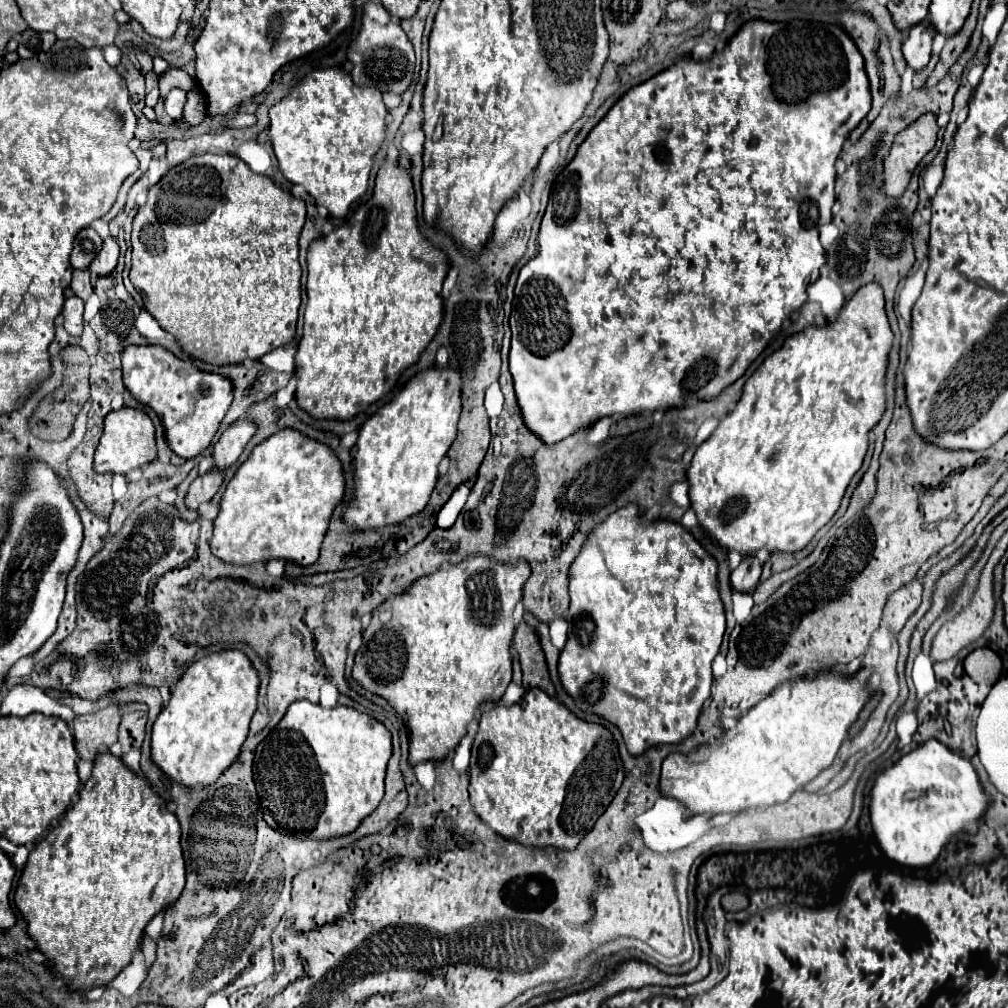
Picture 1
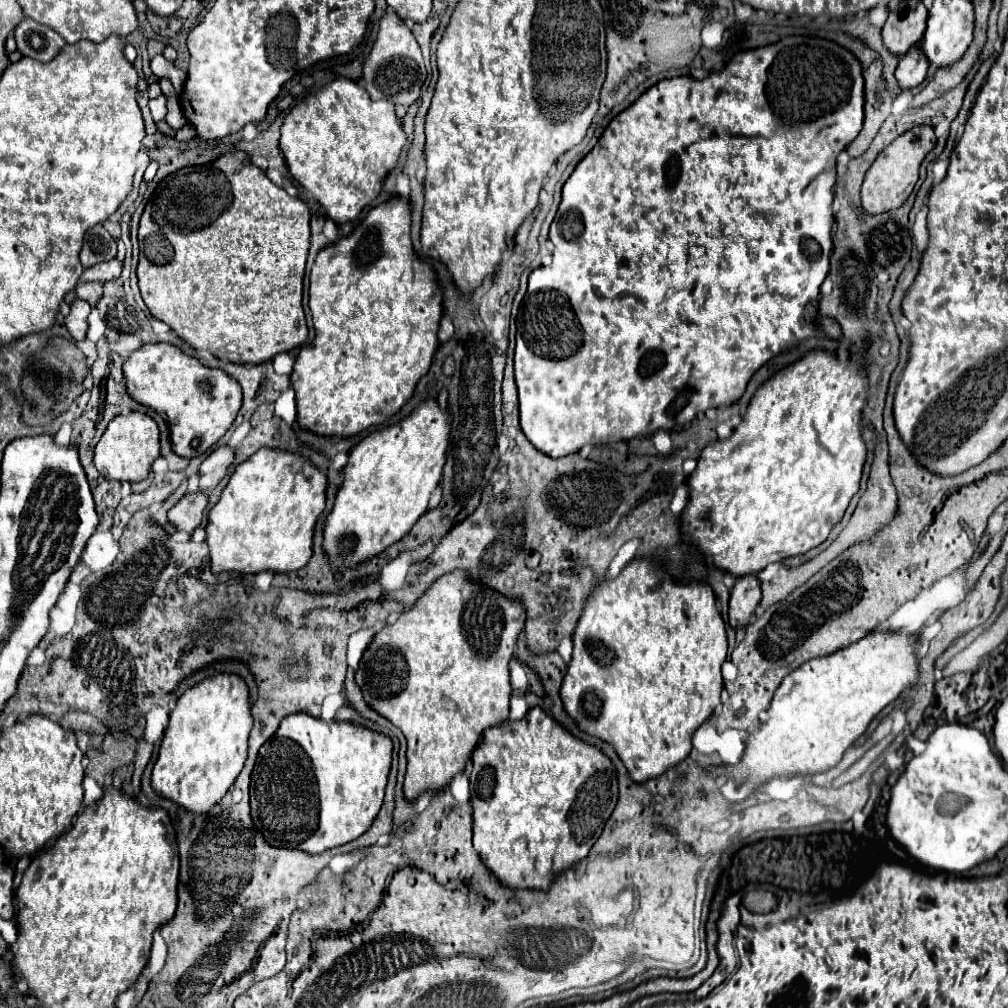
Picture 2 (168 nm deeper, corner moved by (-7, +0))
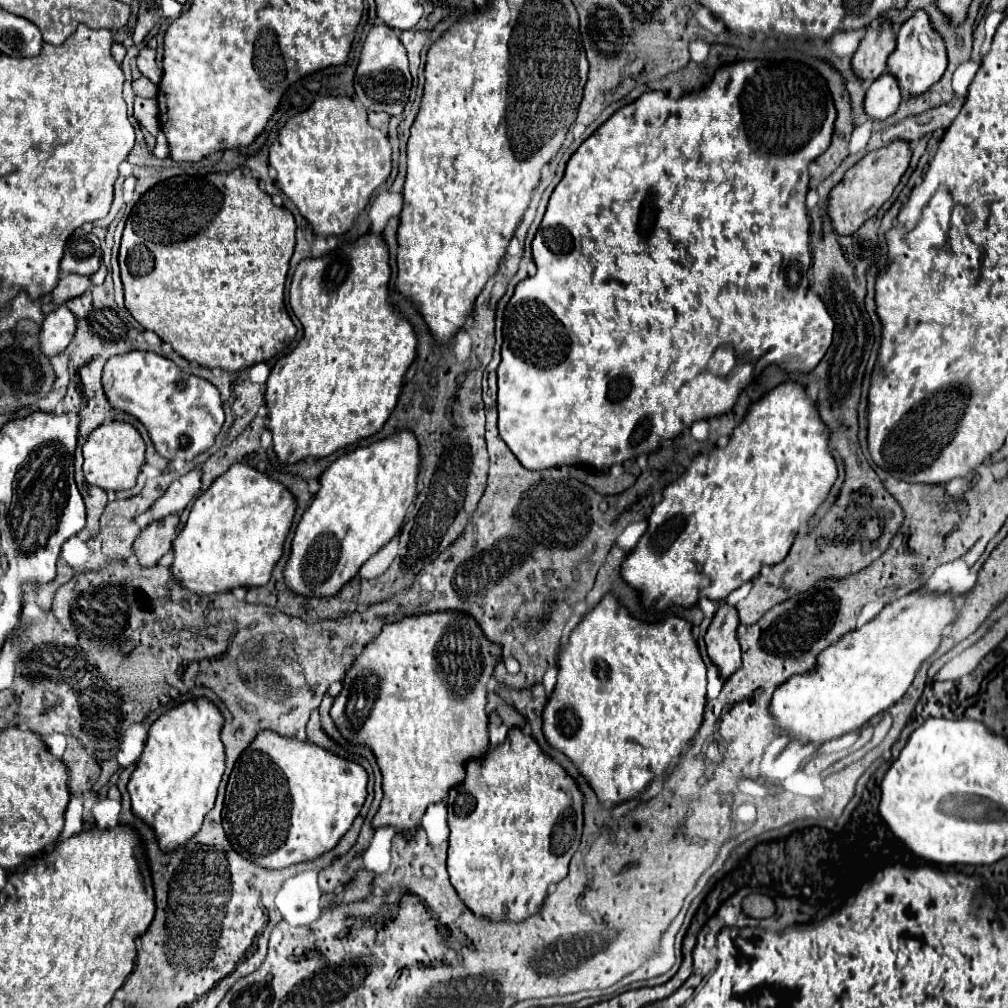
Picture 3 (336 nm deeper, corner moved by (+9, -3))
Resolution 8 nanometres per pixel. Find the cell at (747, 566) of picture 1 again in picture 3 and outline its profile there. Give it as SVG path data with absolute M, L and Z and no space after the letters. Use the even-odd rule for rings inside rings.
M726 600L720 602L720 608L714 614L712 624L706 632L706 648L710 660L718 666L722 678L728 678L742 664L736 628L738 628L736 608L730 606Z

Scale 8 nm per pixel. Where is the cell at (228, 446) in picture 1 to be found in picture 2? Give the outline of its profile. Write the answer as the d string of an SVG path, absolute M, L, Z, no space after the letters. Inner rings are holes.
M224 445L224 447L218 447L216 451L212 451L200 465L200 487L198 491L206 493L206 491L212 491L220 481L222 477L226 475L228 471L228 465L234 461L234 449Z

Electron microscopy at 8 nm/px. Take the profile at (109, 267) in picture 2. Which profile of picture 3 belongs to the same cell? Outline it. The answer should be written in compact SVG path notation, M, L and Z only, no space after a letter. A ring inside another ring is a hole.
M78 274L62 276L60 282L58 282L58 286L52 290L52 302L54 302L56 306L58 306L58 304L64 304L66 300L84 294L90 286L92 286L90 278L84 278L84 276L78 276Z

